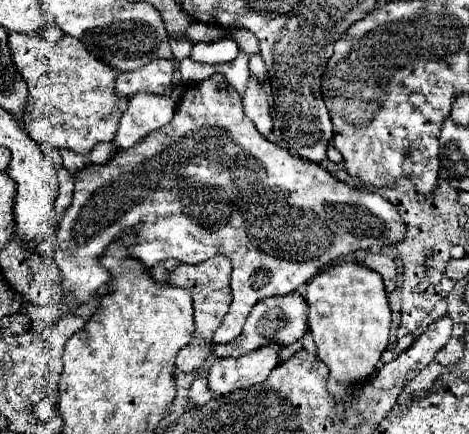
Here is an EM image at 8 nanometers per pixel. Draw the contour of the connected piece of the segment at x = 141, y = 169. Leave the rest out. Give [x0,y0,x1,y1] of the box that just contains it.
[55,78,405,344]

